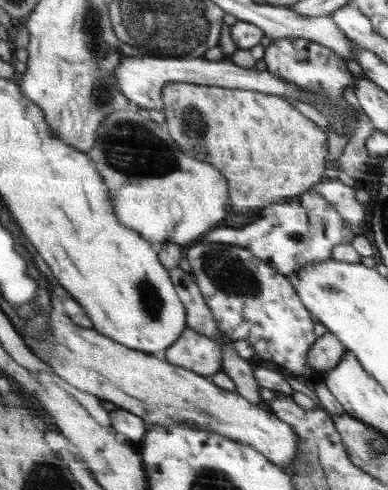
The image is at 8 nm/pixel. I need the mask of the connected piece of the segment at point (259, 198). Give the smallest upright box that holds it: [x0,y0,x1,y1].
[162,82,330,216]

